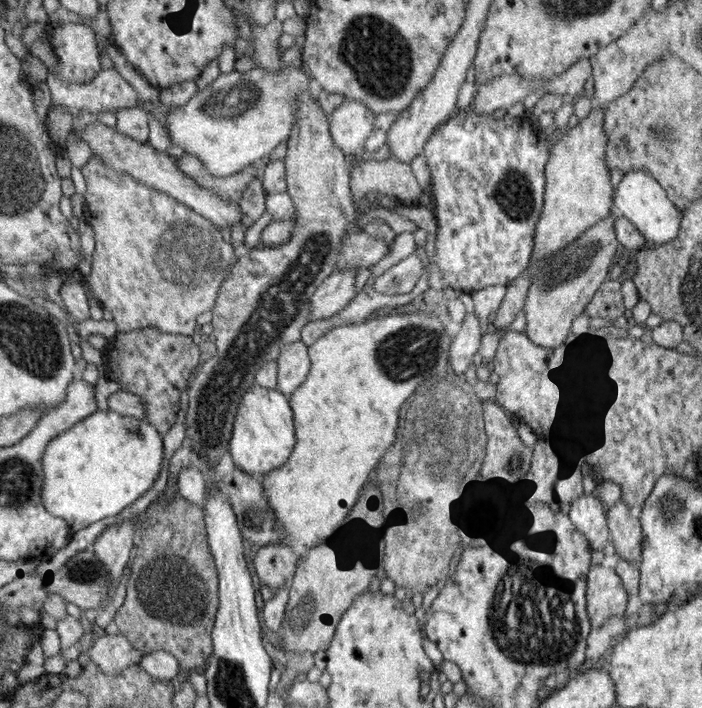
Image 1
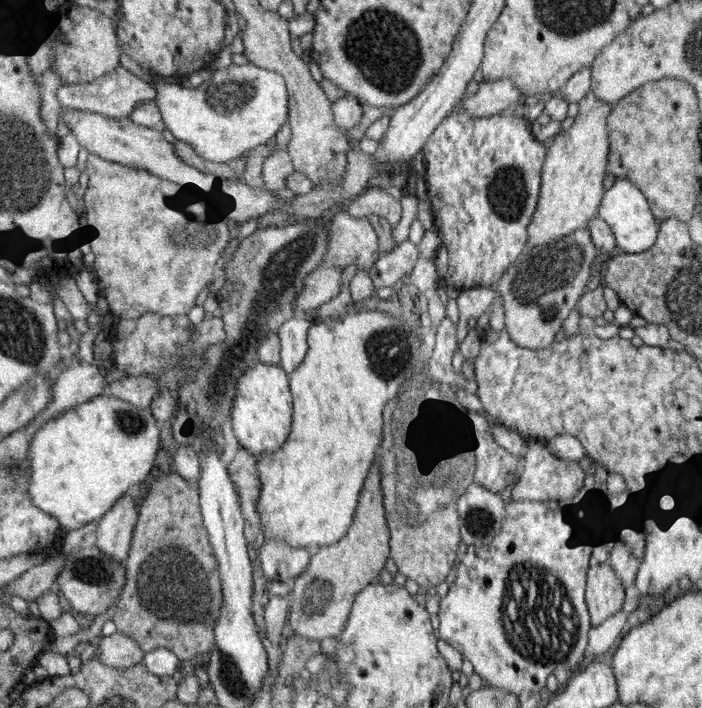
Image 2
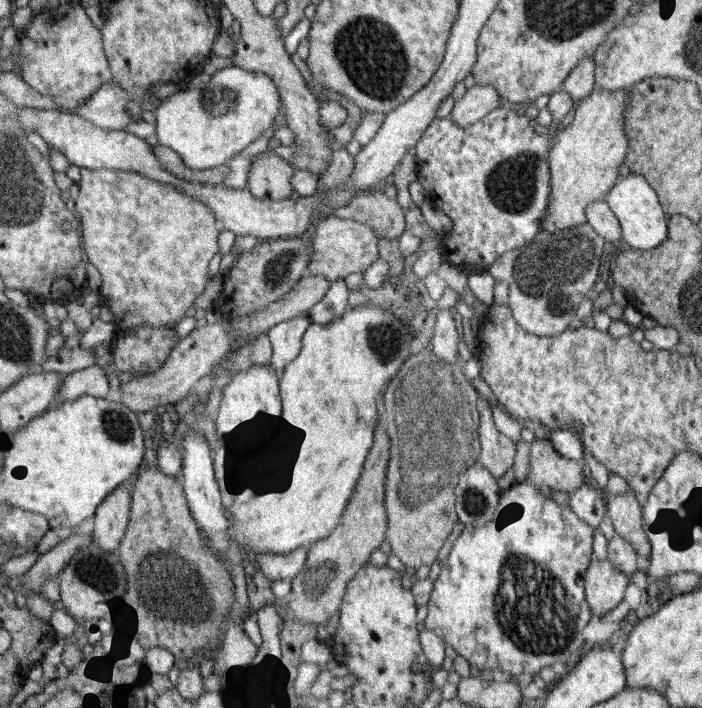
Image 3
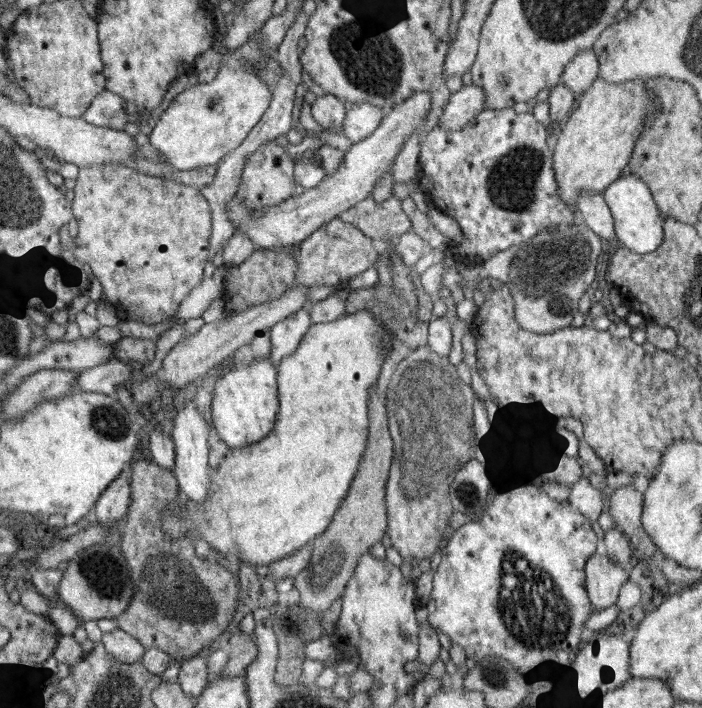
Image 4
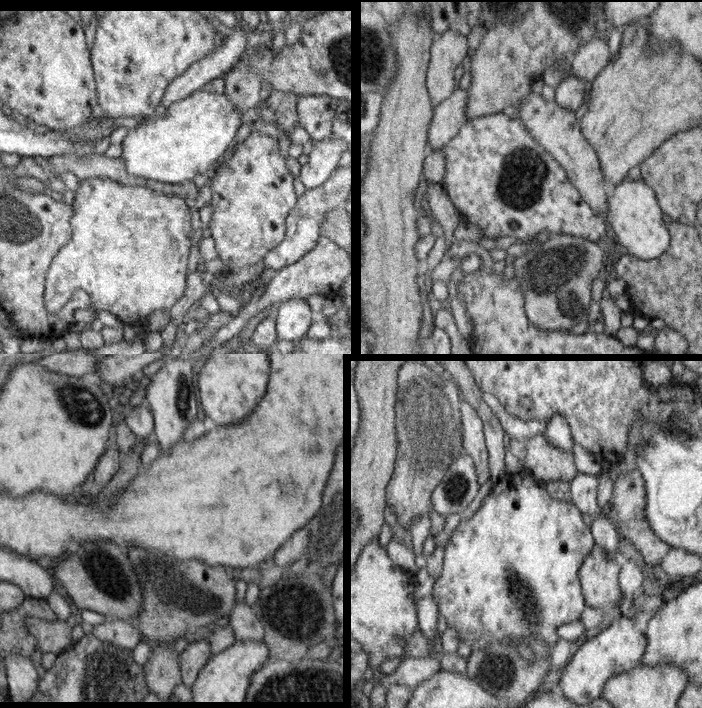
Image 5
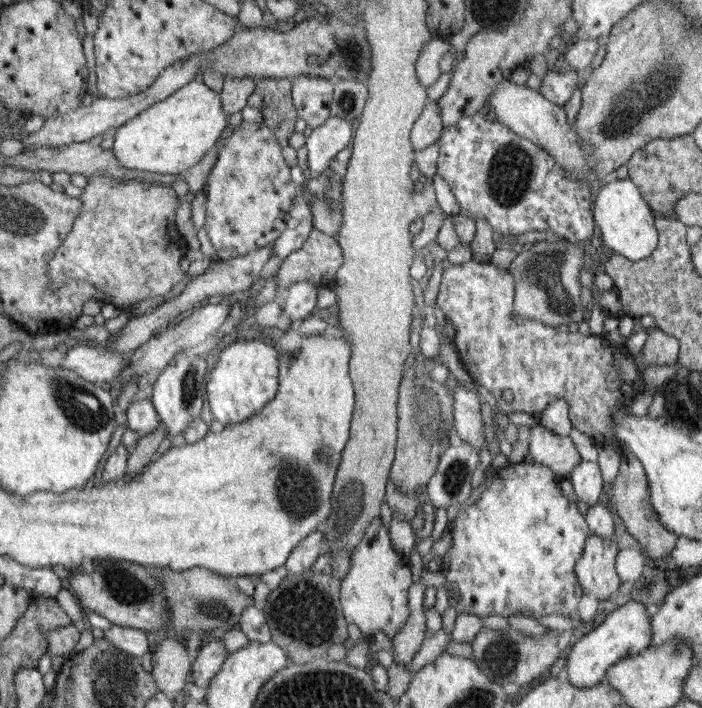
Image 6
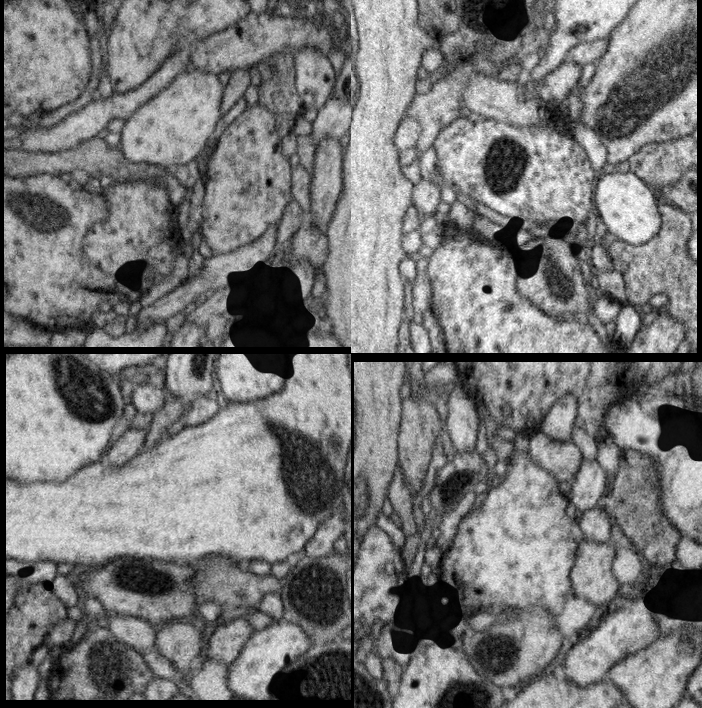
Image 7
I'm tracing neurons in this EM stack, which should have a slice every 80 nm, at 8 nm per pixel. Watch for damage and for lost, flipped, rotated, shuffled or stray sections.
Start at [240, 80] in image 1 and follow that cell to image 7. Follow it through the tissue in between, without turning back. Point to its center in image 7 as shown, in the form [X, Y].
[173, 128]

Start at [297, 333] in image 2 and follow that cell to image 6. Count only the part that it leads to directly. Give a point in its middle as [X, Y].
[300, 302]

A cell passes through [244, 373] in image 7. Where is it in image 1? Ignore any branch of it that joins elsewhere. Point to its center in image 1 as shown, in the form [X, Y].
[264, 437]

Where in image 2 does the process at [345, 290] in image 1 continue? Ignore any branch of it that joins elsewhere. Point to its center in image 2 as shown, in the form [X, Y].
[326, 282]

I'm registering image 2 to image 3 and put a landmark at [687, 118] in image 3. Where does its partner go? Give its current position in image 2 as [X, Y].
[679, 123]

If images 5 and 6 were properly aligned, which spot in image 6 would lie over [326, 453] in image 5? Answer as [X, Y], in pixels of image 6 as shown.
[335, 460]

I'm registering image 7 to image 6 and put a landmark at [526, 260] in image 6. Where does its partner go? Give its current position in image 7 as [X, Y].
[526, 244]

